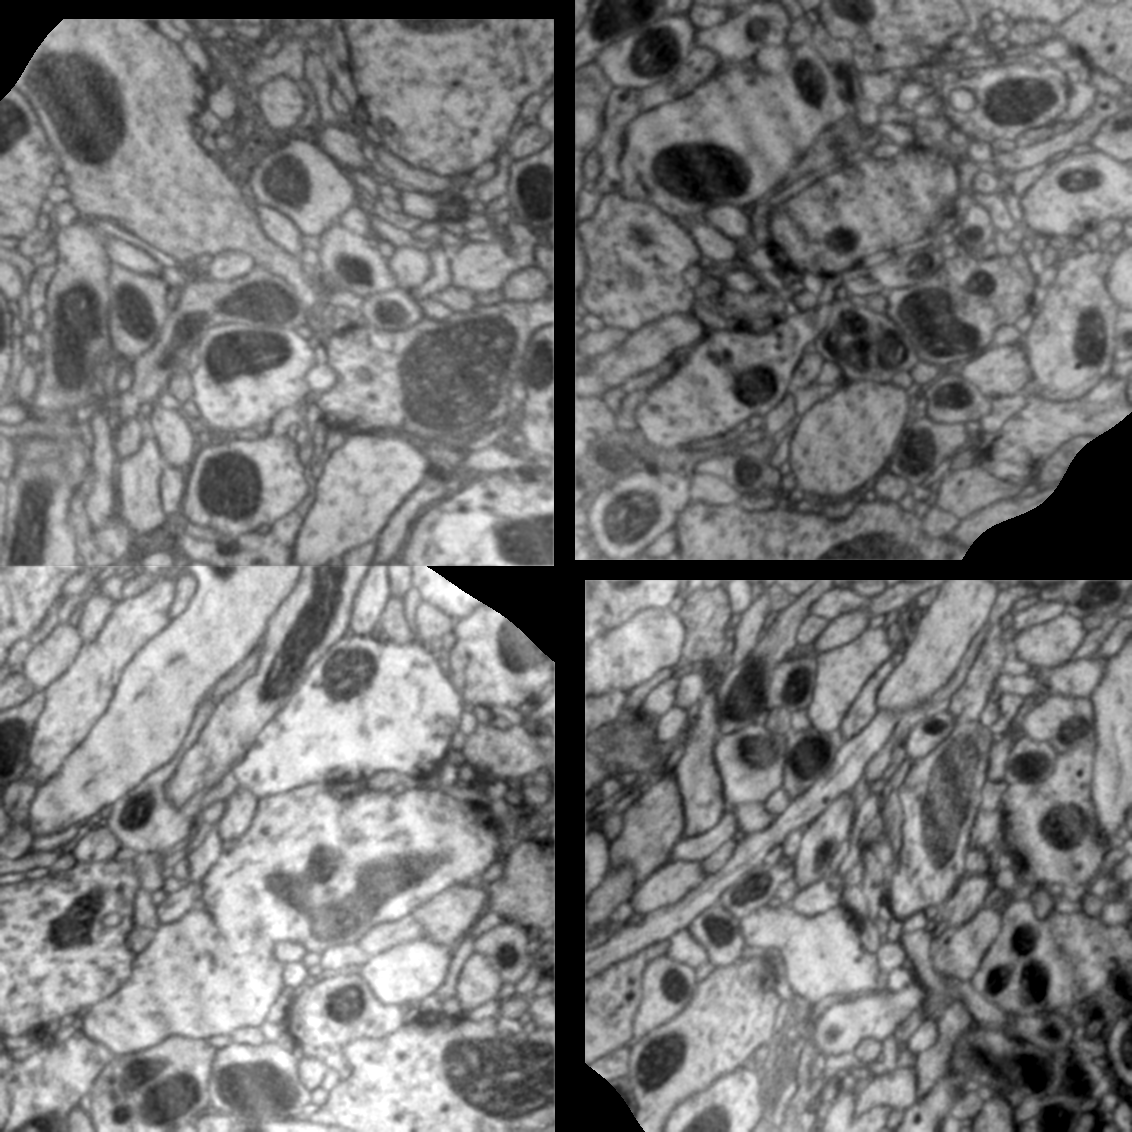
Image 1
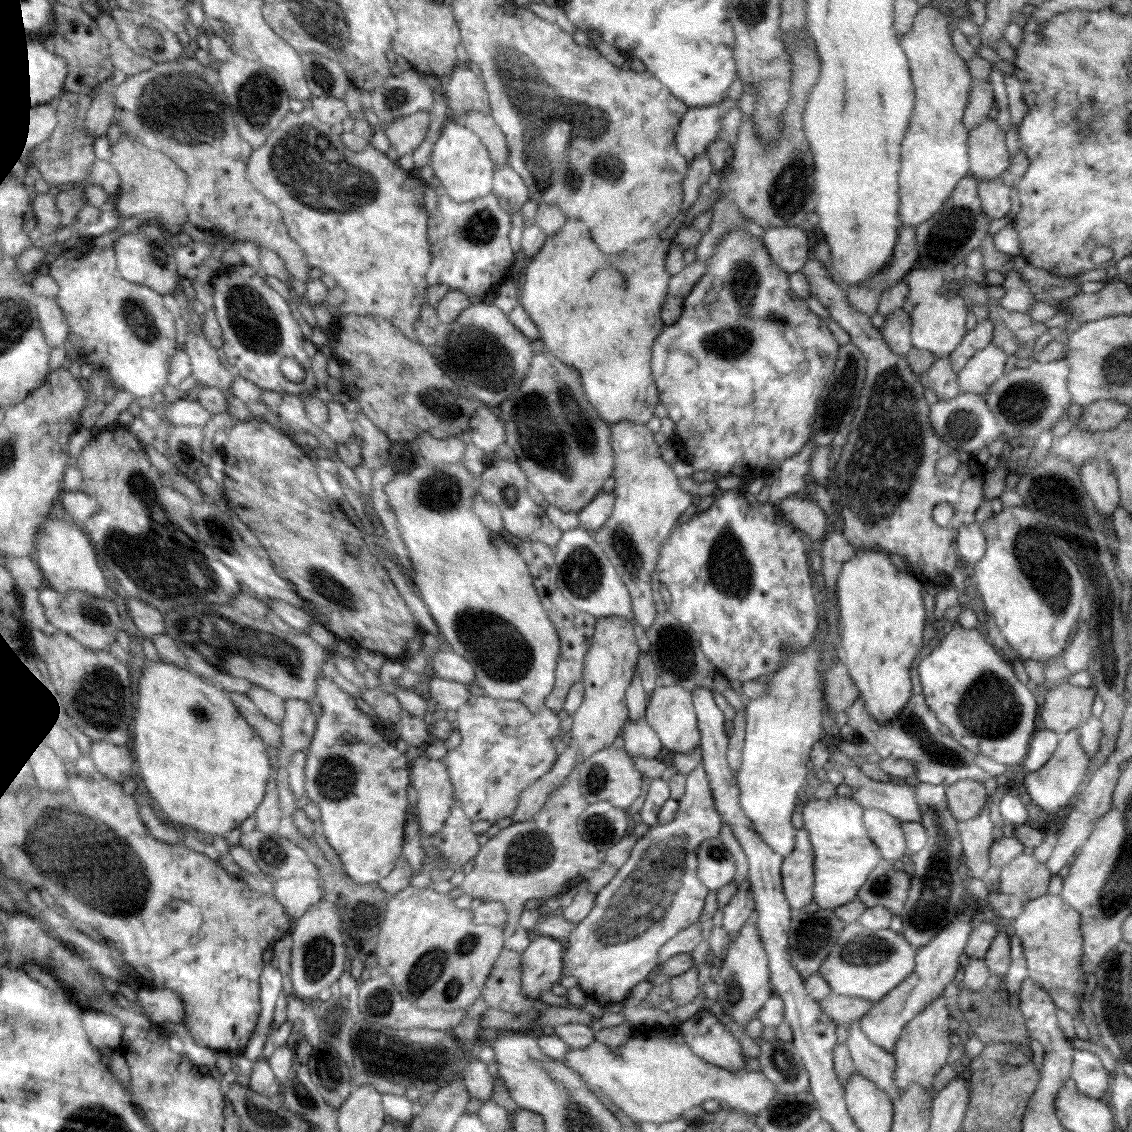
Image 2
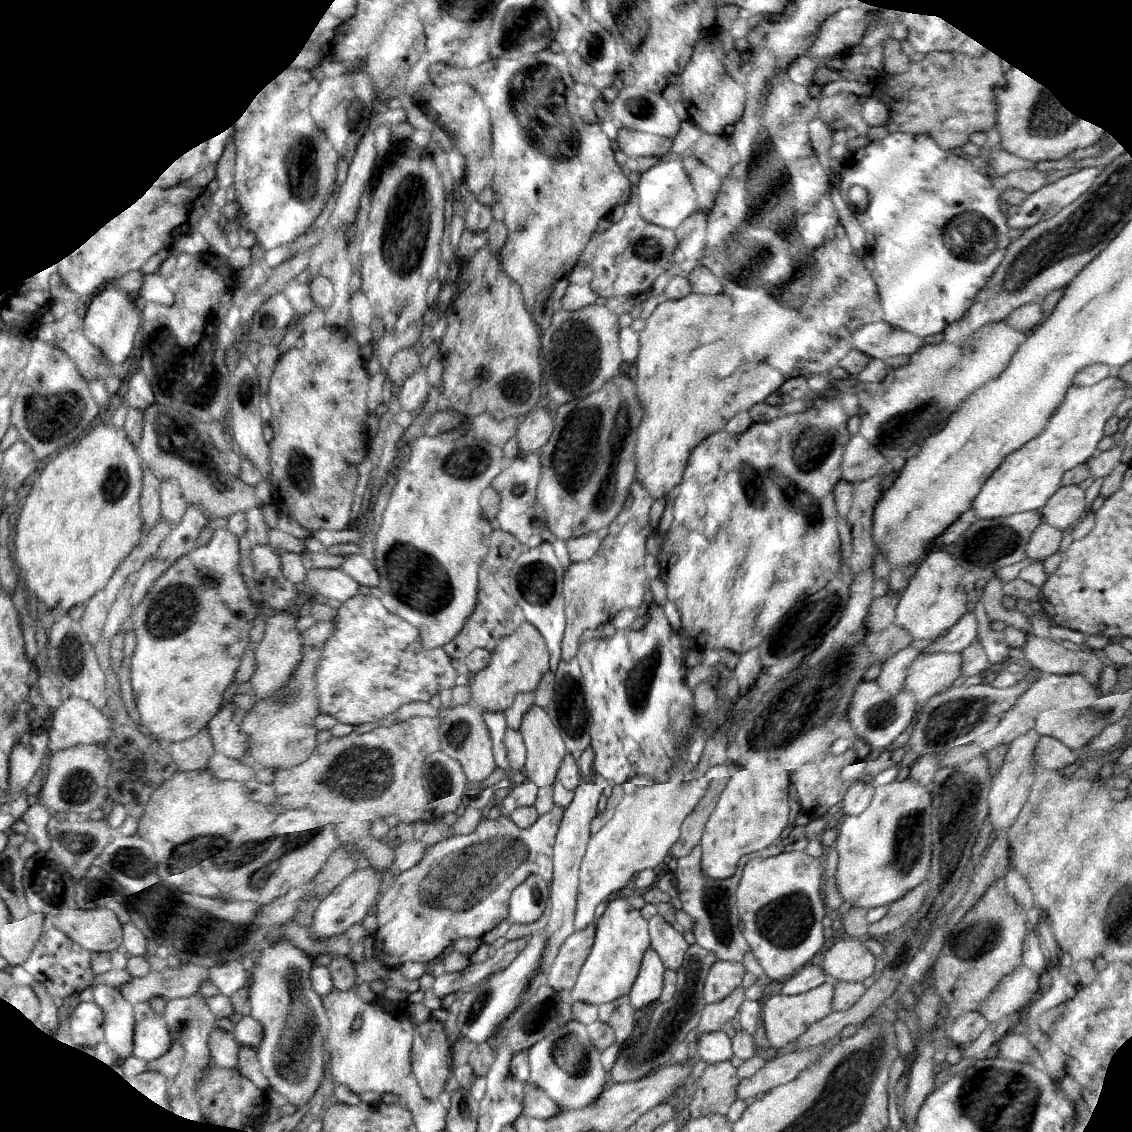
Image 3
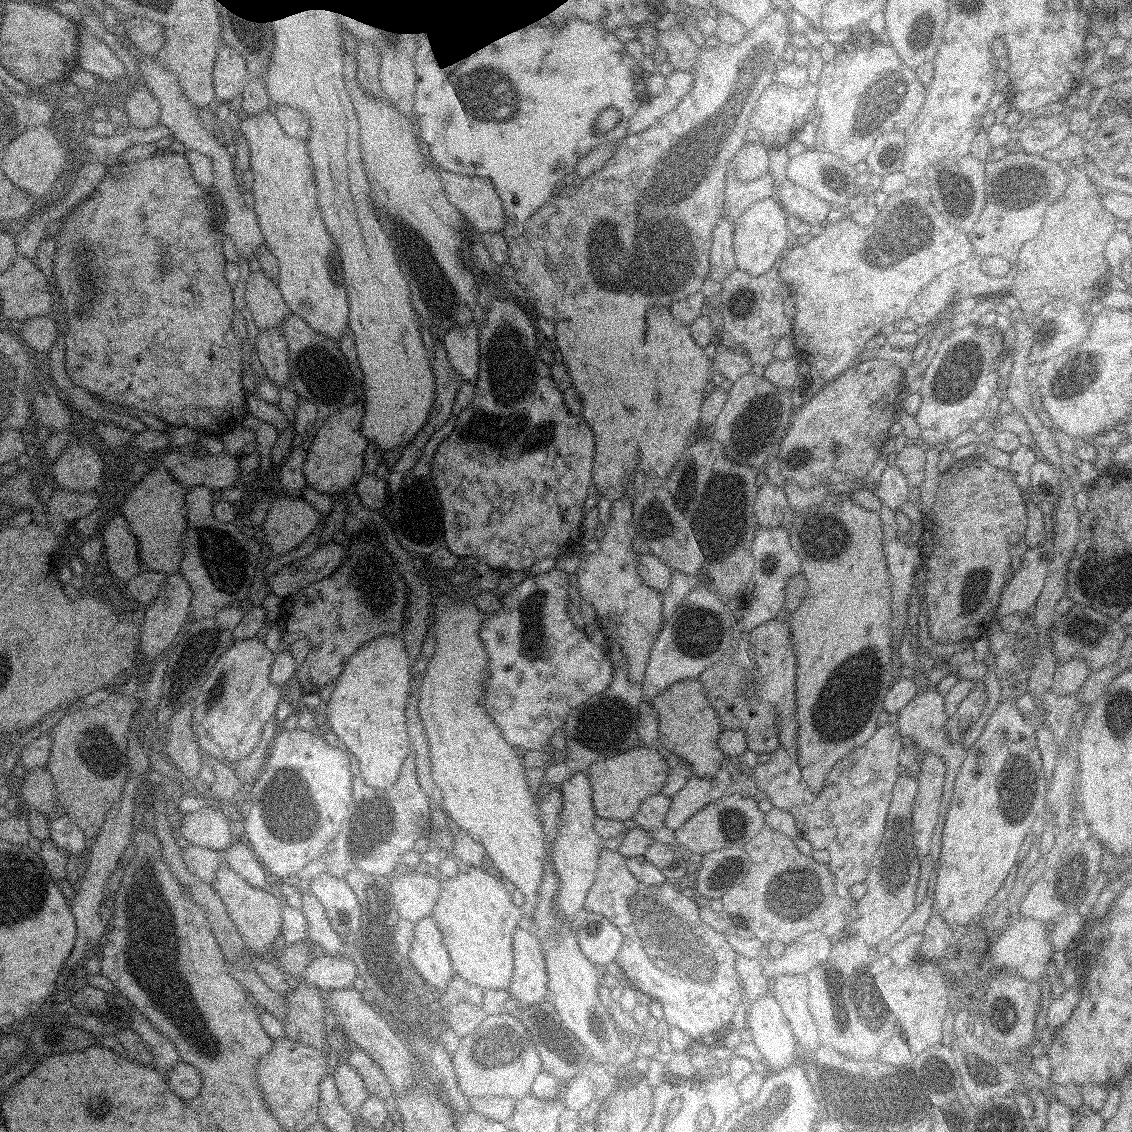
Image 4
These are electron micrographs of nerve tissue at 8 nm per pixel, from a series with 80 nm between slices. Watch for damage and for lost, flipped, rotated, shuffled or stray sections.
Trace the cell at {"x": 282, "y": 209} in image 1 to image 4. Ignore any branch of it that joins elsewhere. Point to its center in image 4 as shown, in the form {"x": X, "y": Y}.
{"x": 155, "y": 506}

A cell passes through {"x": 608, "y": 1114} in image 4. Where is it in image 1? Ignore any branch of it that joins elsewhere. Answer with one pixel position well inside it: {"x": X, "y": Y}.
{"x": 827, "y": 893}

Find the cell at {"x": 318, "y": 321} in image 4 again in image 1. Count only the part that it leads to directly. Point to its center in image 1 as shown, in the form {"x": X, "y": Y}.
{"x": 75, "y": 702}

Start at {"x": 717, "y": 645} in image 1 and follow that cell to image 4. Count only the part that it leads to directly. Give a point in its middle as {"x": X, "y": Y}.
{"x": 304, "y": 1024}

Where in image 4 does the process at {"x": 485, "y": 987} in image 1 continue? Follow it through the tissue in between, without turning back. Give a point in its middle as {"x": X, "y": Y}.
{"x": 800, "y": 203}

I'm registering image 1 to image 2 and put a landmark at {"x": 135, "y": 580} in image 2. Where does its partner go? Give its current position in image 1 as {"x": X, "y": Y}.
{"x": 941, "y": 352}

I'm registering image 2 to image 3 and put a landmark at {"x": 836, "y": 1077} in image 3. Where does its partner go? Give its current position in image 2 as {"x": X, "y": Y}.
{"x": 1128, "y": 808}

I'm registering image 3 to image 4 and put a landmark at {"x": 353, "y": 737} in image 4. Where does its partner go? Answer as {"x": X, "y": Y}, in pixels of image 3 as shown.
{"x": 750, "y": 841}

